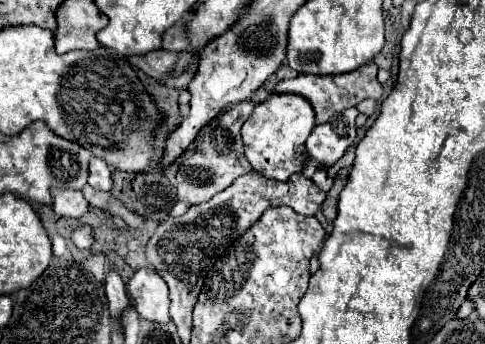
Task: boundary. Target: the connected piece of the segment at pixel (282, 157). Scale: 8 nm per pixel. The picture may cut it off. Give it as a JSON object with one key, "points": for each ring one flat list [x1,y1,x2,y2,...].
{"points":[[272,93,268,95,268,99,254,107,250,119,242,125,246,159,260,175,278,181,288,181,290,175,302,171,308,159,304,143,314,125,314,109,306,97,296,93]]}

